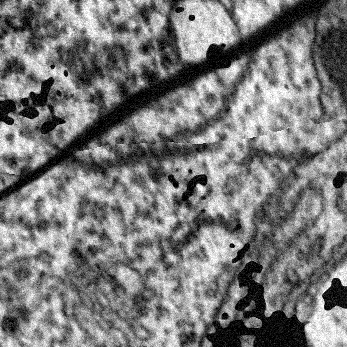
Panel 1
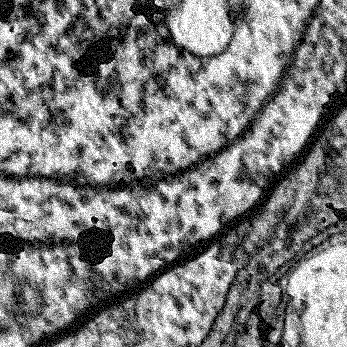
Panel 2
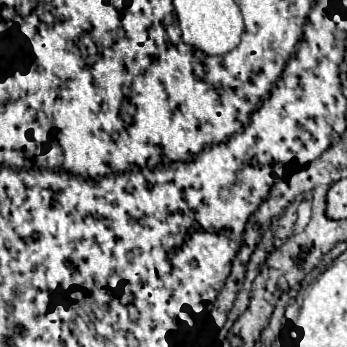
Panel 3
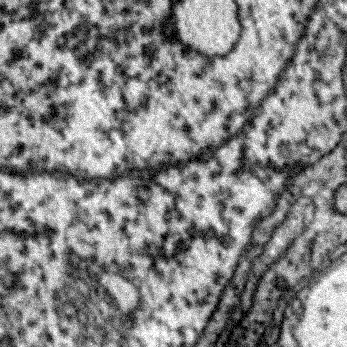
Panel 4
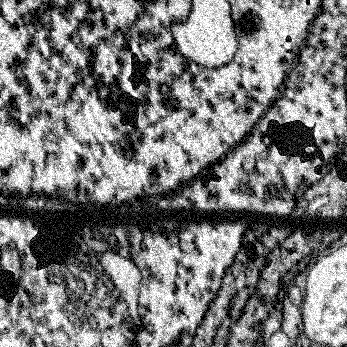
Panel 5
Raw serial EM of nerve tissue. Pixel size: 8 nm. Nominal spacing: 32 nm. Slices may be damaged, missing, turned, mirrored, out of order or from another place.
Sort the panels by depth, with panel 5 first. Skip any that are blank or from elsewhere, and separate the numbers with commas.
5, 2, 4, 1, 3

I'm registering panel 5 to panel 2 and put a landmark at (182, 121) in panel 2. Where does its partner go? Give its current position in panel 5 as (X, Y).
(185, 131)

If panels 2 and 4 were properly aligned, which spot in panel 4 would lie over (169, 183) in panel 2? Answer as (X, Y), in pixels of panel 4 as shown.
(169, 175)

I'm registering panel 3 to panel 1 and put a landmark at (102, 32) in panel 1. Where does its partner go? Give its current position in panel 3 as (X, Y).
(106, 16)

